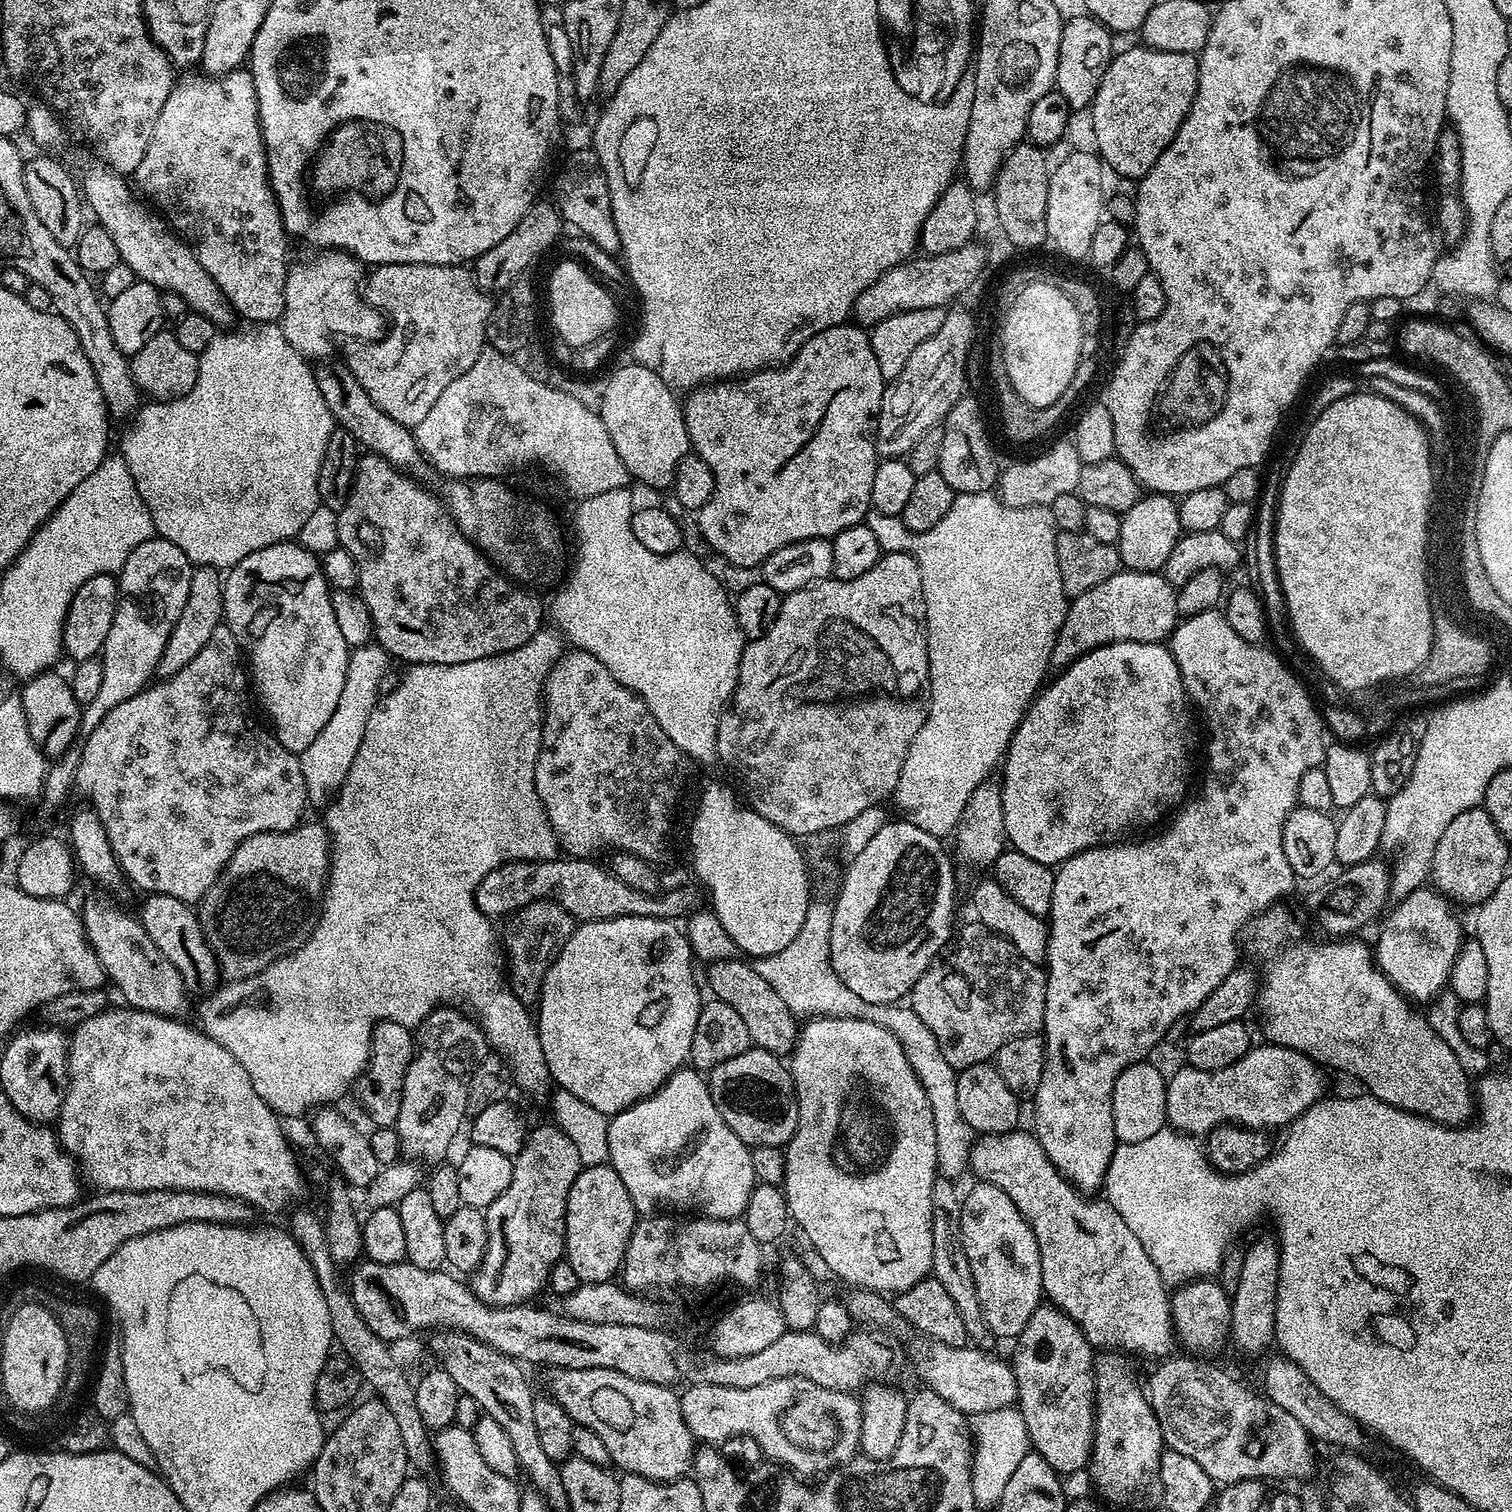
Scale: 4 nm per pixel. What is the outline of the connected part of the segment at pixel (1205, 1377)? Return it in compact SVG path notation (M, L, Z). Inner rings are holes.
M1180 1354L1177 1360L1172 1359L1157 1363L1160 1365L1153 1370L1148 1384L1146 1380L1148 1401L1152 1403L1152 1409L1160 1423L1164 1443L1171 1451L1186 1454L1186 1458L1194 1458L1194 1462L1198 1462L1198 1466L1202 1466L1202 1470L1206 1470L1206 1474L1210 1474L1210 1478L1220 1486L1242 1482L1244 1479L1304 1482L1311 1477L1308 1475L1316 1468L1316 1452L1312 1449L1314 1441L1302 1422L1295 1420L1289 1412L1282 1410L1282 1406L1259 1391L1251 1392L1230 1373L1208 1364L1212 1362L1189 1358L1184 1354Z

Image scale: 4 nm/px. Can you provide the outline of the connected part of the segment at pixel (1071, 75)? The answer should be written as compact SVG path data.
M1085 15L1063 21L1054 88L1062 94L1062 98L1066 98L1069 108L1091 109L1094 94L1114 55L1112 40L1113 33L1108 31L1101 20L1096 20L1093 16Z

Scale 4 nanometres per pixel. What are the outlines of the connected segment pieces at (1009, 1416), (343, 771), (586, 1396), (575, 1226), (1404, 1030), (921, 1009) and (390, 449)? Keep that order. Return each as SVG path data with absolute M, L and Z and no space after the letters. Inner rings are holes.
M1019 1407L982 1412L971 1421L970 1431L974 1441L972 1450L972 1485L974 1498L981 1509L991 1509L1000 1503L1002 1490L1010 1482L1010 1474L1018 1470L1022 1458L1030 1450L1026 1422L1022 1422Z
M375 642L351 649L342 698L338 698L338 706L334 706L334 714L330 714L330 722L326 722L322 734L318 734L318 738L314 738L314 742L310 742L310 746L299 753L302 778L311 807L323 809L343 784L354 762L354 754L358 754L358 746L362 746L362 734L366 734L366 722L381 695L380 683L388 672L388 664L390 657L387 650Z
M548 1368L546 1374L547 1395L564 1407L573 1425L602 1438L609 1461L621 1473L667 1482L681 1479L691 1469L694 1437L682 1418L680 1397L669 1385L642 1382L605 1368Z
M590 1164L581 1167L578 1178L574 1178L574 1186L570 1186L566 1218L564 1219L564 1250L570 1266L574 1266L574 1274L585 1284L602 1284L613 1279L612 1276L621 1271L626 1254L628 1240L636 1228L638 1213L626 1186L622 1186L622 1178L611 1164Z
M1277 902L1272 905L1270 908L1265 908L1263 912L1260 913L1259 916L1253 919L1250 925L1250 932L1252 931L1252 948L1254 951L1257 952L1260 956L1268 956L1268 965L1264 968L1264 976L1262 972L1262 979L1259 981L1258 984L1258 991L1256 993L1256 1003L1255 1007L1258 1009L1260 1008L1260 1024L1264 1027L1264 1036L1263 1039L1265 1041L1271 1042L1273 1044L1277 1044L1278 1046L1286 1046L1287 1048L1293 1048L1294 1050L1298 1050L1302 1054L1306 1054L1312 1060L1315 1060L1317 1064L1321 1066L1327 1066L1329 1069L1337 1068L1340 1072L1349 1072L1350 1075L1353 1076L1356 1080L1361 1080L1362 1083L1365 1084L1367 1095L1369 1096L1377 1096L1382 1102L1386 1102L1390 1106L1394 1106L1395 1108L1400 1108L1404 1112L1412 1112L1415 1116L1425 1116L1427 1120L1433 1120L1436 1124L1446 1124L1450 1128L1459 1128L1461 1126L1467 1125L1469 1121L1473 1119L1474 1116L1474 1084L1470 1077L1463 1072L1461 1063L1458 1062L1457 1058L1454 1056L1450 1047L1447 1046L1446 1042L1439 1037L1438 1033L1431 1028L1431 1024L1428 1021L1427 1015L1423 1011L1415 1012L1413 1005L1410 1003L1407 996L1404 996L1400 991L1394 987L1390 981L1384 976L1384 973L1380 971L1379 968L1376 967L1376 962L1374 959L1374 952L1371 947L1368 948L1366 945L1360 941L1360 938L1324 938L1321 939L1321 944L1315 944L1312 940L1296 940L1300 936L1300 928L1296 925L1296 920L1292 917L1292 912L1288 908L1283 908L1285 905L1283 903Z
M971 922L953 935L938 959L924 971L910 993L911 1010L937 1039L942 1057L954 1069L987 1064L1002 1046L1014 1038L1039 1033L1046 1010L1045 969L1018 954L1016 947L979 922Z
M320 362L315 365L318 390L322 390L322 398L326 406L332 411L333 421L341 429L348 431L361 445L364 444L369 453L382 457L402 472L407 472L413 477L423 477L425 457L421 448L416 443L415 435L410 431L409 425L399 424L390 414L386 414L366 394L366 390L358 382L358 378L349 370L347 363L328 364L332 362Z

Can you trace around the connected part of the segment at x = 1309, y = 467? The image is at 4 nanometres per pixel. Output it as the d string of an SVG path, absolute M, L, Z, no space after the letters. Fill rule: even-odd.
M1357 390L1351 392L1346 398L1341 398L1339 402L1333 402L1332 405L1326 406L1326 410L1322 410L1322 414L1312 416L1310 422L1312 425L1308 428L1308 433L1304 436L1304 441L1300 444L1300 449L1296 452L1296 457L1292 460L1292 465L1288 468L1284 480L1279 485L1278 511L1275 515L1275 556L1277 574L1280 578L1281 589L1284 591L1285 602L1287 604L1287 619L1290 621L1290 628L1296 631L1295 639L1298 641L1299 647L1304 647L1310 655L1316 659L1316 664L1337 684L1340 688L1345 688L1348 692L1360 692L1363 688L1376 688L1379 684L1383 686L1391 685L1390 677L1393 674L1410 674L1414 675L1419 671L1420 663L1426 661L1424 656L1424 620L1420 616L1416 616L1414 612L1408 610L1408 604L1412 600L1414 594L1424 590L1424 580L1416 576L1418 570L1424 570L1424 536L1422 536L1422 496L1424 496L1424 452L1426 458L1434 458L1433 449L1430 447L1428 433L1424 431L1423 426L1402 406L1398 406L1394 402L1390 402L1390 398L1382 398L1378 394L1367 390Z

